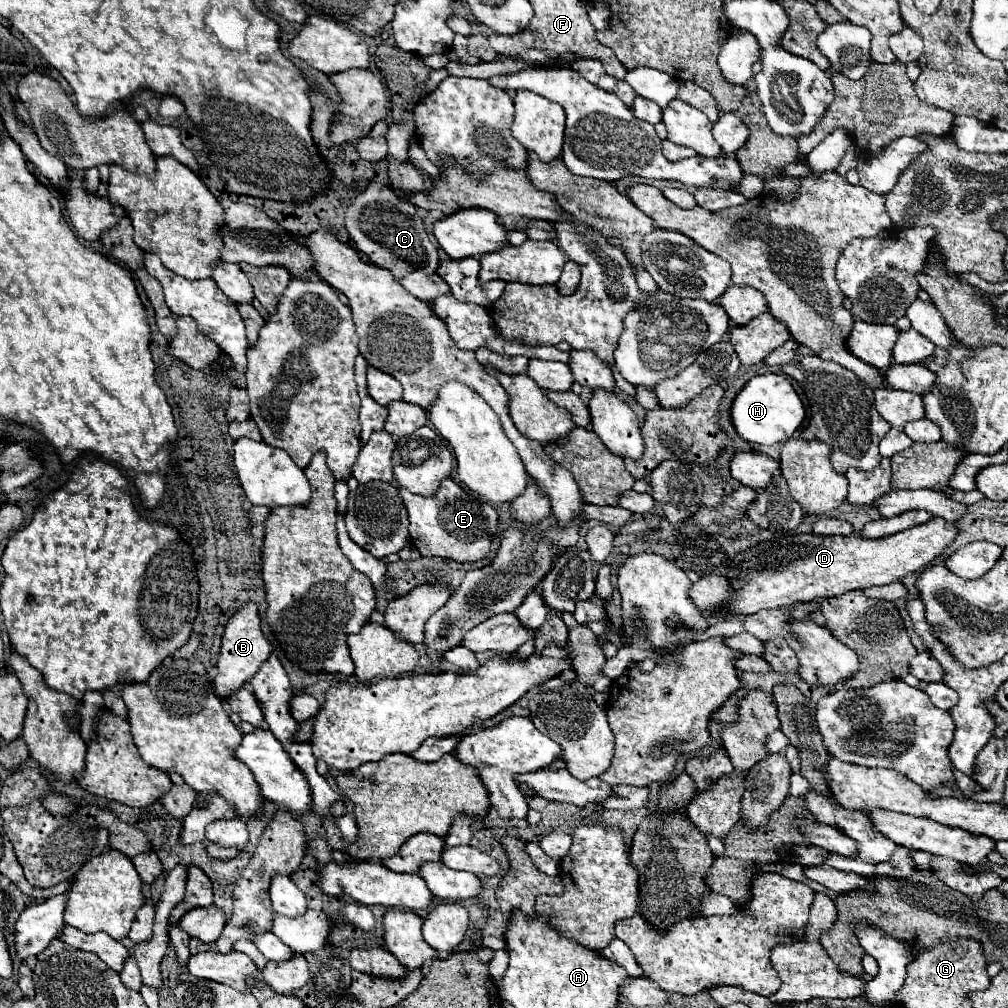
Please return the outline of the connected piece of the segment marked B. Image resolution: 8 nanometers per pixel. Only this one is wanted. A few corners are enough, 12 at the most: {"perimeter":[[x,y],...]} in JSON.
{"perimeter":[[256,604],[226,624],[214,690],[228,700],[270,656]]}

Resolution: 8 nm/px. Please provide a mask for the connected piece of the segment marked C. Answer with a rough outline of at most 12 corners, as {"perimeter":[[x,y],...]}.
{"perimeter":[[412,112],[388,128],[388,156],[346,210],[374,266],[416,298],[448,296],[416,206],[390,188],[406,162]]}

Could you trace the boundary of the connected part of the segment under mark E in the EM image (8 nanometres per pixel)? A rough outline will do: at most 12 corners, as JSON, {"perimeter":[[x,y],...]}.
{"perimeter":[[452,478],[434,498],[400,488],[422,556],[490,554],[496,510]]}

